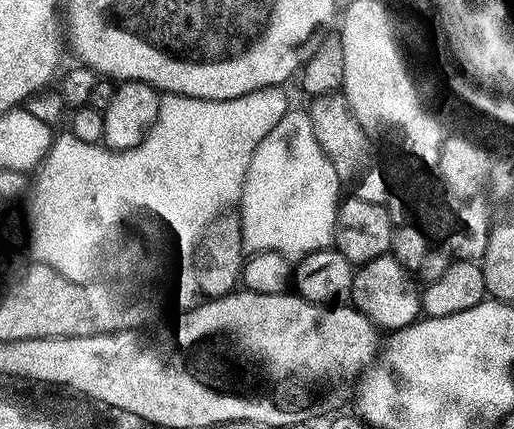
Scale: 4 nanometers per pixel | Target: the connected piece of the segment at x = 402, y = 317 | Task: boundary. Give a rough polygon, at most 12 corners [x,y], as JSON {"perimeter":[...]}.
{"perimeter":[[391,254],[355,269],[350,304],[380,330],[422,316]]}

